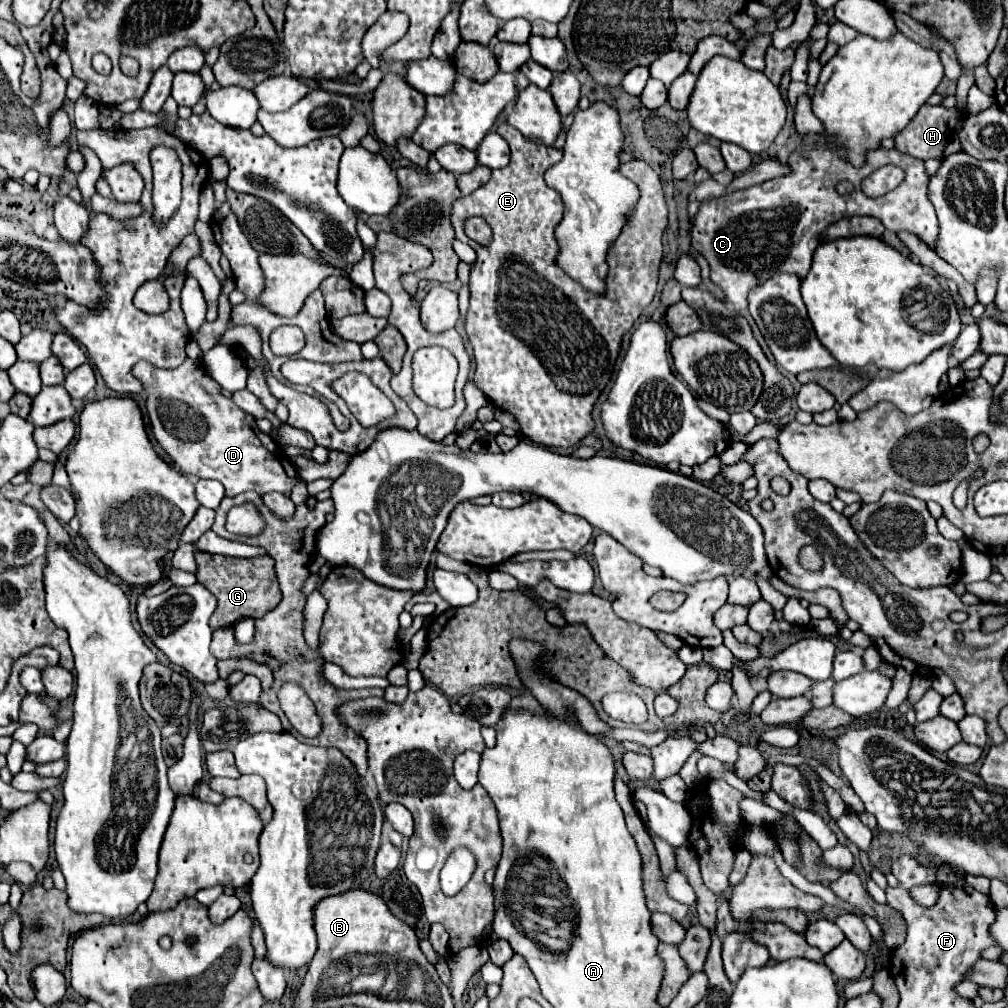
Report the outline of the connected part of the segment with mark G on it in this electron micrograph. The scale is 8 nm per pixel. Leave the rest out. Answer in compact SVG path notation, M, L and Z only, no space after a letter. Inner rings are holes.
M197 552L198 569L196 577L203 582L217 598L217 610L213 612L209 626L213 630L233 626L239 618L263 618L267 612L279 606L281 590L273 570L273 560L269 556L254 558L227 557L209 552Z

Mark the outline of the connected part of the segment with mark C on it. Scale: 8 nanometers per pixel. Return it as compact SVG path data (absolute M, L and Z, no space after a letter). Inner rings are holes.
M811 148L807 156L793 152L789 156L791 174L773 178L747 190L737 190L701 202L691 228L691 246L709 262L711 280L721 286L731 306L741 312L747 308L747 294L755 284L763 284L777 272L795 274L805 280L813 252L819 246L819 234L839 218L851 216L873 216L881 220L887 230L911 232L919 236L929 248L935 246L939 224L935 208L927 198L929 176L923 160L901 154L897 150L873 150L867 154L867 162L861 168L849 164L839 150ZM883 164L895 164L905 170L905 180L891 192L871 198L863 194L861 182ZM847 180L855 186L855 192L839 196L835 186Z

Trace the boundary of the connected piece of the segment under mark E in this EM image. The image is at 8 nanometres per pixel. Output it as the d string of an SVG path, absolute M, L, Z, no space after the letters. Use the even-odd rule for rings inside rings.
M507 122L497 126L497 134L501 134L511 148L509 166L493 170L493 176L485 186L477 188L469 196L455 200L457 204L451 208L451 226L455 228L457 240L469 244L477 252L477 260L475 264L471 264L469 278L471 304L465 314L465 332L475 354L473 384L491 402L495 402L493 406L511 412L519 422L521 432L535 444L571 448L593 432L595 422L591 418L591 412L601 390L607 386L613 374L621 340L655 296L659 266L663 258L661 236L667 228L667 204L659 176L643 160L633 160L621 166L621 174L625 174L639 186L641 198L631 220L621 230L621 236L611 246L611 252L607 256L607 294L591 294L567 274L559 272L559 268L555 266L559 246L553 232L563 216L563 200L555 190L547 188L543 174L549 166L561 160L561 150L527 140L517 128L509 126ZM467 216L481 216L493 228L493 242L489 246L479 246L471 238L467 238L467 234L463 232L463 220Z

